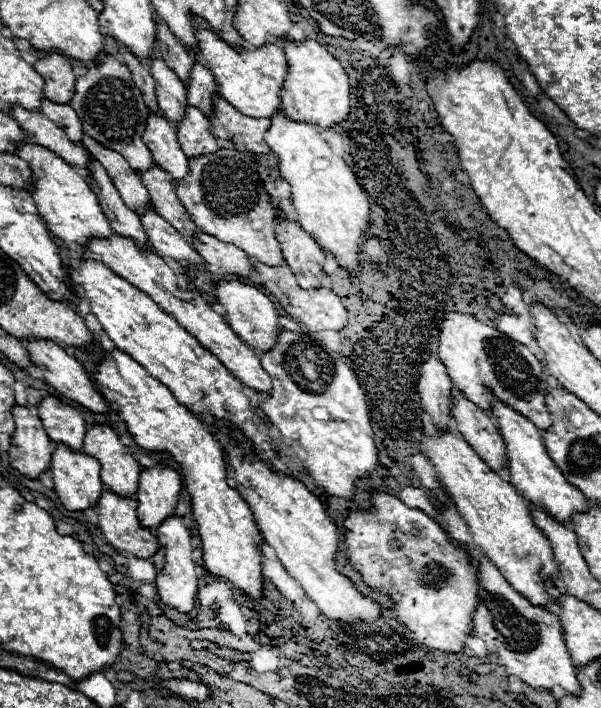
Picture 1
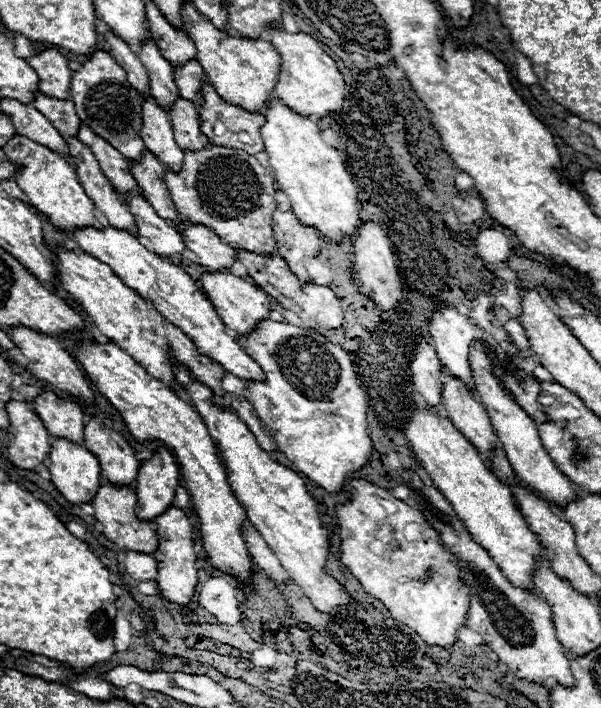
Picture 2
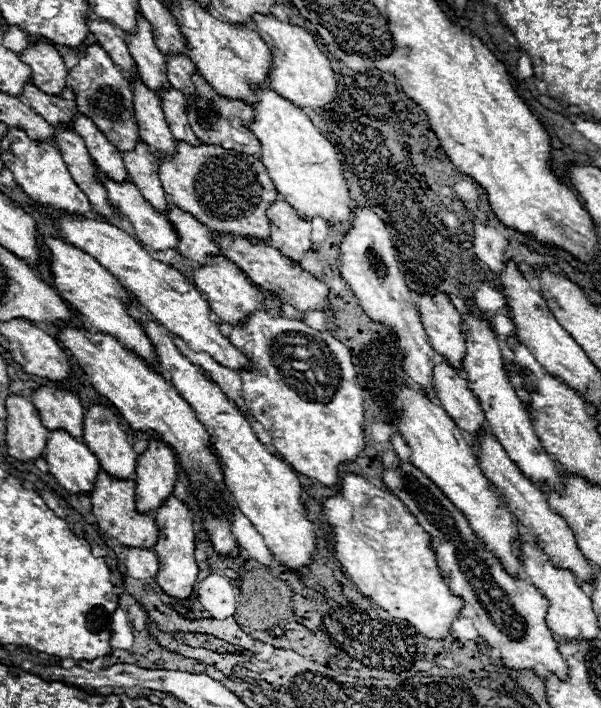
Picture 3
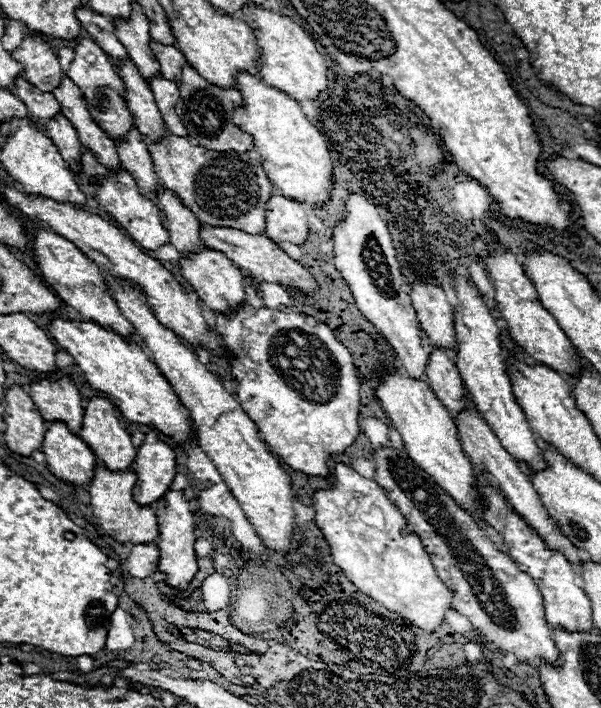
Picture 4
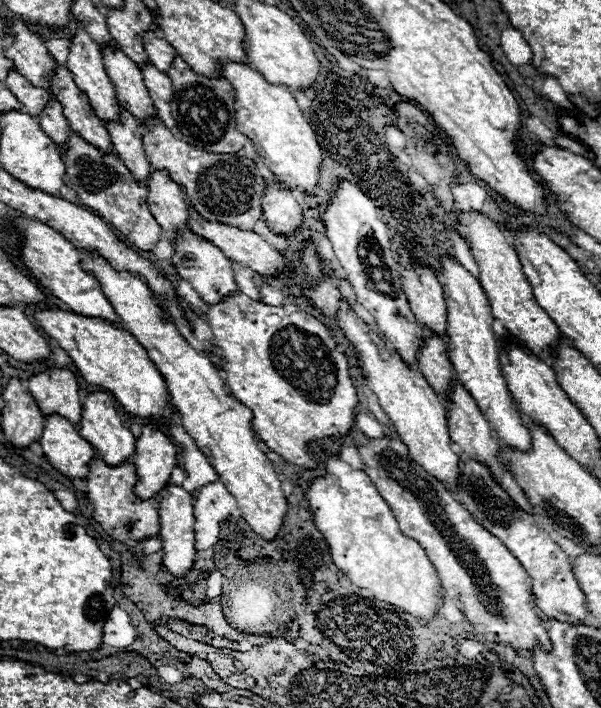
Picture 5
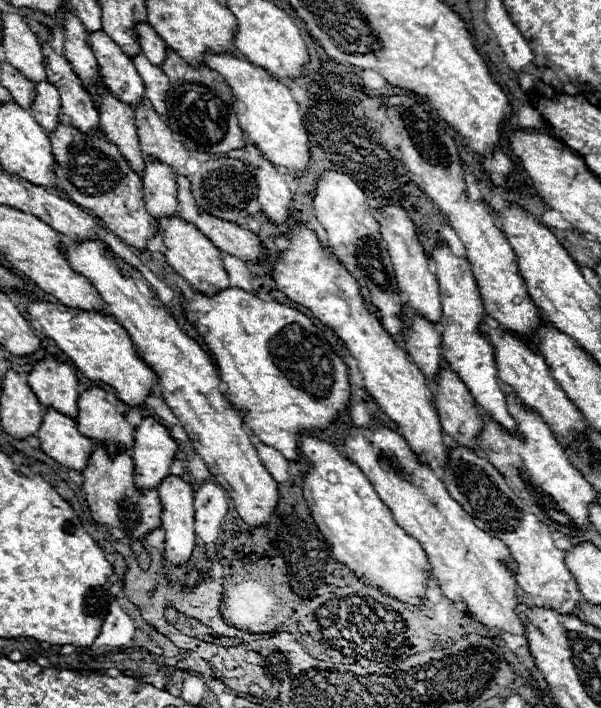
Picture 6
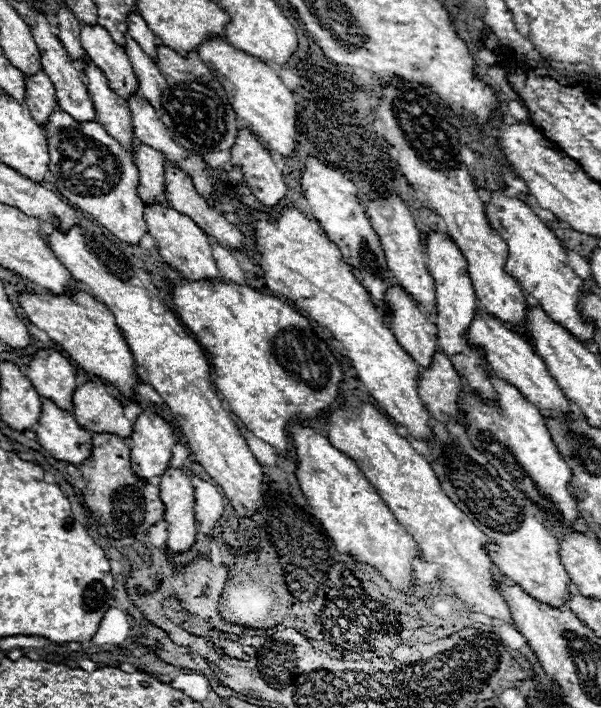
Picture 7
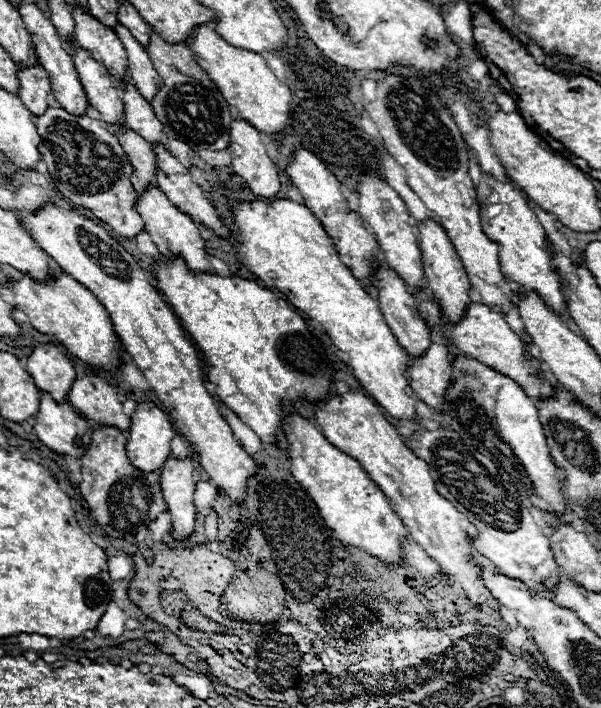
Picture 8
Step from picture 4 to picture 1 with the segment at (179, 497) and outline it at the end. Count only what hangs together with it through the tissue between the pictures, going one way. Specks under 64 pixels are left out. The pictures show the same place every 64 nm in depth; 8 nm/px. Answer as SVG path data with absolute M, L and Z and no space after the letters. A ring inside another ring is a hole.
M176 514L168 516L158 528L156 528L156 538L158 538L158 552L154 554L154 564L158 566L158 574L156 574L156 590L160 600L170 606L176 608L180 612L190 612L194 608L194 600L196 600L196 590L198 590L198 576L196 576L196 564L192 560L192 536L190 530L186 528L184 520Z

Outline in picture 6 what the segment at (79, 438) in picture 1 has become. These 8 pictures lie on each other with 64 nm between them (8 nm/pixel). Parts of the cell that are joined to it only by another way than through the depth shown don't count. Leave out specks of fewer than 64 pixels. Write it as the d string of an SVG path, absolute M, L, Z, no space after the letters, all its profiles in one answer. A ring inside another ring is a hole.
M44 356L38 360L28 374L28 384L42 402L66 416L76 418L76 400L78 400L78 378L70 364L60 362L54 356Z

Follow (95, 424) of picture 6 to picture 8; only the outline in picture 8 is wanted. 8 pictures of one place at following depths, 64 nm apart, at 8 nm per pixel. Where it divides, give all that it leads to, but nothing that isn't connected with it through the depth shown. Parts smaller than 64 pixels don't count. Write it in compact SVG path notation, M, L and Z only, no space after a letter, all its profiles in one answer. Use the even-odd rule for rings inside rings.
M98 372L76 378L68 392L68 402L88 420L118 426L120 430L130 428L130 418L122 410L118 392Z

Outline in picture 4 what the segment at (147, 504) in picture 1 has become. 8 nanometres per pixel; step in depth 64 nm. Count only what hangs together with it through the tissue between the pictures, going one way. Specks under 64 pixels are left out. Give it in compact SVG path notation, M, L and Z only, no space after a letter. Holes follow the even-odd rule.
M148 430L138 448L132 470L138 476L134 500L138 504L152 504L170 488L170 482L174 480L176 452L154 430Z

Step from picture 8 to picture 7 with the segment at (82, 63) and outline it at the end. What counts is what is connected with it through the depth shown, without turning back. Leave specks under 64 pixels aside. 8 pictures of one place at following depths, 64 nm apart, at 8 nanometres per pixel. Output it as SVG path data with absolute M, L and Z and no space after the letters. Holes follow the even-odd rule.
M88 62L82 72L86 76L86 88L96 110L96 120L110 136L116 136L116 140L120 140L120 144L130 150L134 134L130 128L132 124L126 100L108 88L108 78L94 62Z

